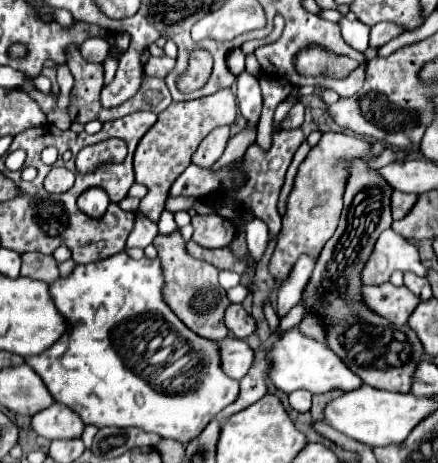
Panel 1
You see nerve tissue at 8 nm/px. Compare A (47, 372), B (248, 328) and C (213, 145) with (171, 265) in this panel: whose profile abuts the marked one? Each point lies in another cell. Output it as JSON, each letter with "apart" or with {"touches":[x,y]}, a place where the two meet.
{"A":{"touches":[174,312]},"B":{"touches":[224,320]},"C":"apart"}

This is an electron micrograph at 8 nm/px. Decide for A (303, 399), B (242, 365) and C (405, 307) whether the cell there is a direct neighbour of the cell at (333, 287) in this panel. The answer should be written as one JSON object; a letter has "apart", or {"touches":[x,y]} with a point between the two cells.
{"A":"apart","B":"apart","C":{"touches":[377,312]}}

